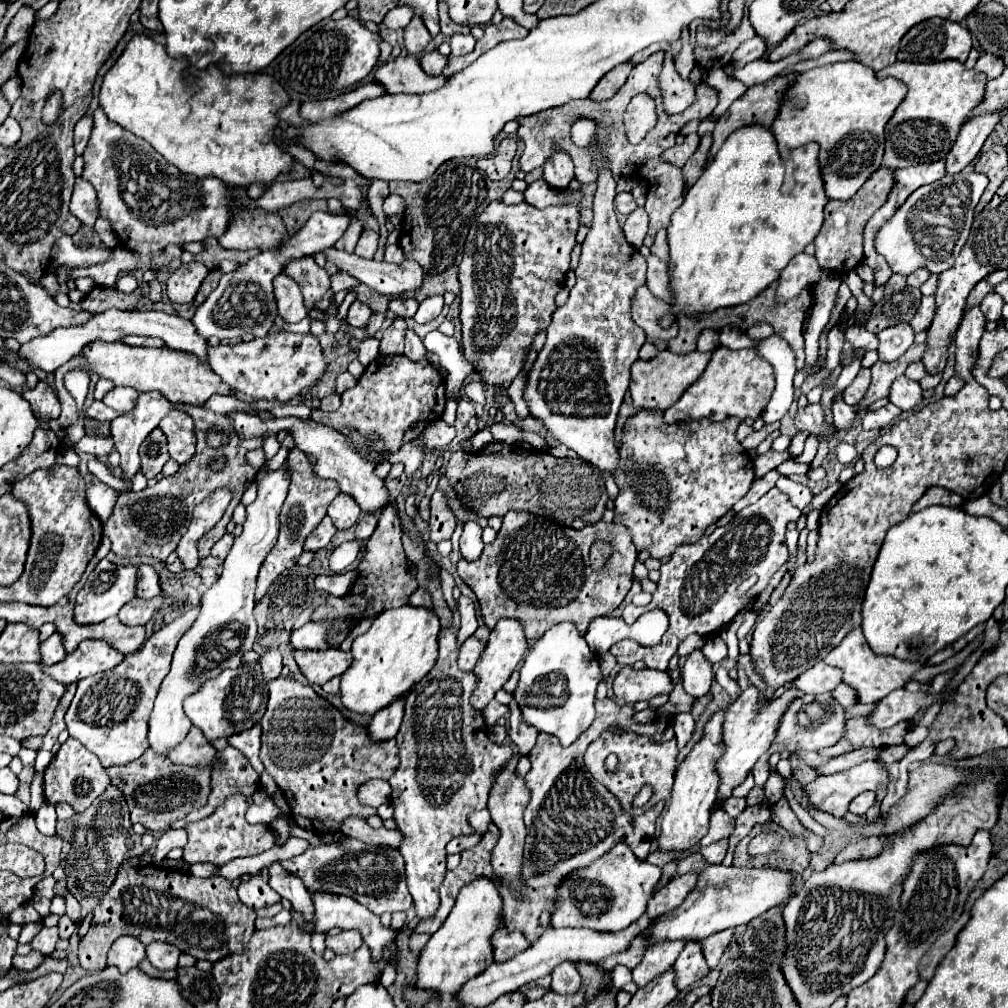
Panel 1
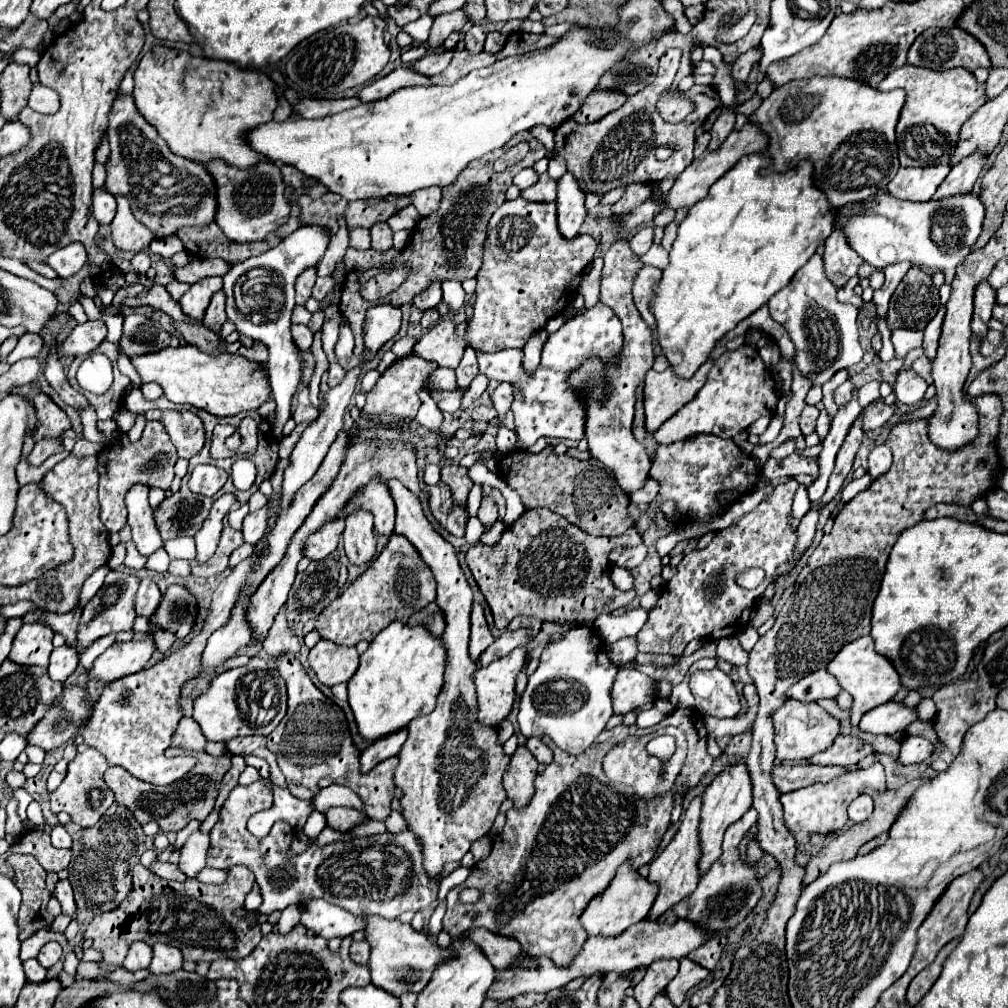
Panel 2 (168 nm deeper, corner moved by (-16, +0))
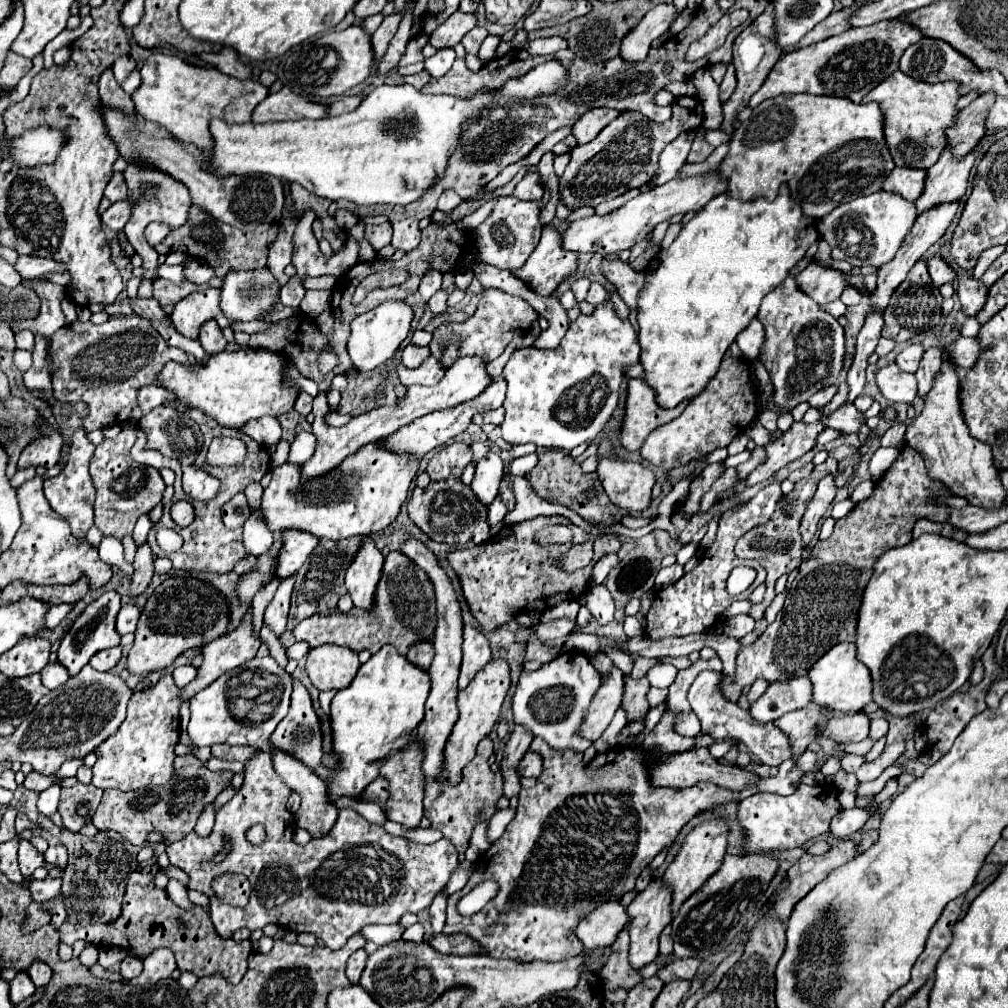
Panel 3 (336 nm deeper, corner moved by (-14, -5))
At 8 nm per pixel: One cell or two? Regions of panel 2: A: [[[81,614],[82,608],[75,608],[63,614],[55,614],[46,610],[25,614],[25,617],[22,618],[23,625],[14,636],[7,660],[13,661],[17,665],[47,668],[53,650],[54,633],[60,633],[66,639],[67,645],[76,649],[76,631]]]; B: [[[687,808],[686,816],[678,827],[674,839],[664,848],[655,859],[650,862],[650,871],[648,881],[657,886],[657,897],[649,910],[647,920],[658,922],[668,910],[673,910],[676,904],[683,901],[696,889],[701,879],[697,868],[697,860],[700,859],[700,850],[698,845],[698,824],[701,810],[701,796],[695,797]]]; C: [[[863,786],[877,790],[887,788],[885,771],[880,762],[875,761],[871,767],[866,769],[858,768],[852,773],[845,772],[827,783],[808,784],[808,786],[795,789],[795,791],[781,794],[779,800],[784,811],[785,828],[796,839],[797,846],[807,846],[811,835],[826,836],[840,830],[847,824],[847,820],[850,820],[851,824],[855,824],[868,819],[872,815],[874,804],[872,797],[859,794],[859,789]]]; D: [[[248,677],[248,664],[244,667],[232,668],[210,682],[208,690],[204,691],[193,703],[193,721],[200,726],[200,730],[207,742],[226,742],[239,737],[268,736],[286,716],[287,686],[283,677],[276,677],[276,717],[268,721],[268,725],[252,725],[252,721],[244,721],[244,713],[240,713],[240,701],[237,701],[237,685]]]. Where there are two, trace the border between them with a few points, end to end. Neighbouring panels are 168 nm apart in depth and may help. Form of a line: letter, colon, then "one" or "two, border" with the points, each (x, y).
A: two, border (23, 623), (42, 621), (55, 632)
B: one
C: two, border (859, 794), (847, 806), (846, 811), (849, 819)
D: one

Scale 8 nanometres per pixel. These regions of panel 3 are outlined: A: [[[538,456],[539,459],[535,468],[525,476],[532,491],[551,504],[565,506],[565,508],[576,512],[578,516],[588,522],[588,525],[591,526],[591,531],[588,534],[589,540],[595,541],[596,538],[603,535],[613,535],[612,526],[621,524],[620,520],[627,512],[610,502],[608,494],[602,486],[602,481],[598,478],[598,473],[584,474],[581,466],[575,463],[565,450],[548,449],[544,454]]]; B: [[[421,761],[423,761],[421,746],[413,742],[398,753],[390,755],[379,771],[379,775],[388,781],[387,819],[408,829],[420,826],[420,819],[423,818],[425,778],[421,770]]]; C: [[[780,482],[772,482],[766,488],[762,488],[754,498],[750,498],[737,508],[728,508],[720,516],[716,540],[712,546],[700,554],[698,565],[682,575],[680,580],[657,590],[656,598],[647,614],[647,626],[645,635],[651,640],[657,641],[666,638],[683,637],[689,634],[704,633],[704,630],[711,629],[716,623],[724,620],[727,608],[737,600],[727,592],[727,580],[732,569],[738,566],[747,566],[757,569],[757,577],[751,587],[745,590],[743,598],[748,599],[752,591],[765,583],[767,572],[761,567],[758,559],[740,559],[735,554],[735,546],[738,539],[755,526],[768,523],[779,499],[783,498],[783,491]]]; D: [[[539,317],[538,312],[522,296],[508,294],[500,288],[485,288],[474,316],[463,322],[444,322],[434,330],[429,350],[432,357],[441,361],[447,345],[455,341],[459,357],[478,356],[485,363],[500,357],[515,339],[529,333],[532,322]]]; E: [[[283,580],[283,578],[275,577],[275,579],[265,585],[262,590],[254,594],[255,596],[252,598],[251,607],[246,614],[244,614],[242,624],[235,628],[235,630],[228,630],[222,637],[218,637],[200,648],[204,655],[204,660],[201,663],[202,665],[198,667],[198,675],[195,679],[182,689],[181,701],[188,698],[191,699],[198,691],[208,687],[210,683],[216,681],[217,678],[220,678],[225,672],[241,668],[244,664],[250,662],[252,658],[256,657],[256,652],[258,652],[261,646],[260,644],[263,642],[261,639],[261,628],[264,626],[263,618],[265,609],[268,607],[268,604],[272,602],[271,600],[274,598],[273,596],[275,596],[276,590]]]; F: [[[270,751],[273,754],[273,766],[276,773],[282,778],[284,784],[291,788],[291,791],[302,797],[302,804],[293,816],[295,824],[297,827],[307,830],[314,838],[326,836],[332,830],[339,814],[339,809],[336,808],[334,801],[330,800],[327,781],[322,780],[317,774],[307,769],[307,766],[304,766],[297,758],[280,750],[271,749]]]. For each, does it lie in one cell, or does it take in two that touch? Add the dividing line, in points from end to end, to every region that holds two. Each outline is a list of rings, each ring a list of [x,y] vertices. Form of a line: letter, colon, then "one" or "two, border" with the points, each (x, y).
A: one
B: one
C: one
D: one
E: two, border (251, 607), (253, 631), (260, 635)
F: one

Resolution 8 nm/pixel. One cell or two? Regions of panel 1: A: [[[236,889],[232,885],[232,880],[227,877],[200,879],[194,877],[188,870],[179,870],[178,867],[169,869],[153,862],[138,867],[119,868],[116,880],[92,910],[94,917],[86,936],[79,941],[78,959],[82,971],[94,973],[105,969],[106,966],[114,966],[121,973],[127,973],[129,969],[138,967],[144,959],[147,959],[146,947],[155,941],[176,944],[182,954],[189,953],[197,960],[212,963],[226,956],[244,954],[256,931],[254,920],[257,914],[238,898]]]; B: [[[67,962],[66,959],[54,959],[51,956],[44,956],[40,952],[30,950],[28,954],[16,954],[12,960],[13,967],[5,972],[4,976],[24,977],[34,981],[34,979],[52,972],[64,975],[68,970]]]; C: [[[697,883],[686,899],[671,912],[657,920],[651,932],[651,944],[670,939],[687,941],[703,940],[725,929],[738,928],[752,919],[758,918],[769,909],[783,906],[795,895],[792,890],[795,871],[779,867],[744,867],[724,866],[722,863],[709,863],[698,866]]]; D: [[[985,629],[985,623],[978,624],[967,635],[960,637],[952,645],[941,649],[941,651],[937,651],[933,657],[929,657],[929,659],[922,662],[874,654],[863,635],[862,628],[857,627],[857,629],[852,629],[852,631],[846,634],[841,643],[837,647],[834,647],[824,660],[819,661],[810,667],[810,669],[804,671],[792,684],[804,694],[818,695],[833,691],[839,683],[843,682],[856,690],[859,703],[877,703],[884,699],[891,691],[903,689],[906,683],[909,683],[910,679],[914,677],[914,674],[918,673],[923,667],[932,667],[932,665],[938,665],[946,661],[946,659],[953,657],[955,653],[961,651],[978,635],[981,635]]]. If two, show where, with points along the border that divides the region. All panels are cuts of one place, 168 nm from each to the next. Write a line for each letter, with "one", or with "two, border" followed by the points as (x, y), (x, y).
A: two, border (146, 945), (132, 934), (123, 934), (107, 950), (107, 965)
B: two, border (45, 956), (38, 966), (33, 969), (27, 970), (13, 967)
C: one
D: two, border (823, 661), (836, 666), (842, 672), (842, 681)

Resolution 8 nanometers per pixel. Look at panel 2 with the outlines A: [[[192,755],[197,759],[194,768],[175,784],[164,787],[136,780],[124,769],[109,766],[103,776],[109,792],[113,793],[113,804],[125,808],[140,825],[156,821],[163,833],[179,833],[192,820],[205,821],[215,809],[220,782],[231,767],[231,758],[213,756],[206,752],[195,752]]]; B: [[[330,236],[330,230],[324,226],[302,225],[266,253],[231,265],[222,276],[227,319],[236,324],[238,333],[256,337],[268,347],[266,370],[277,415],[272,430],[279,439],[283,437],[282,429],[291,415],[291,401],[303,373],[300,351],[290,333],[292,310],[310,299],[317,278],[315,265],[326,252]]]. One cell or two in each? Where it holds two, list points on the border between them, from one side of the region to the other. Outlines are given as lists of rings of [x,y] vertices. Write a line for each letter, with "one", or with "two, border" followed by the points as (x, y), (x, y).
A: one
B: two, border (314, 267), (308, 266), (295, 279), (293, 288), (294, 302), (296, 304)

